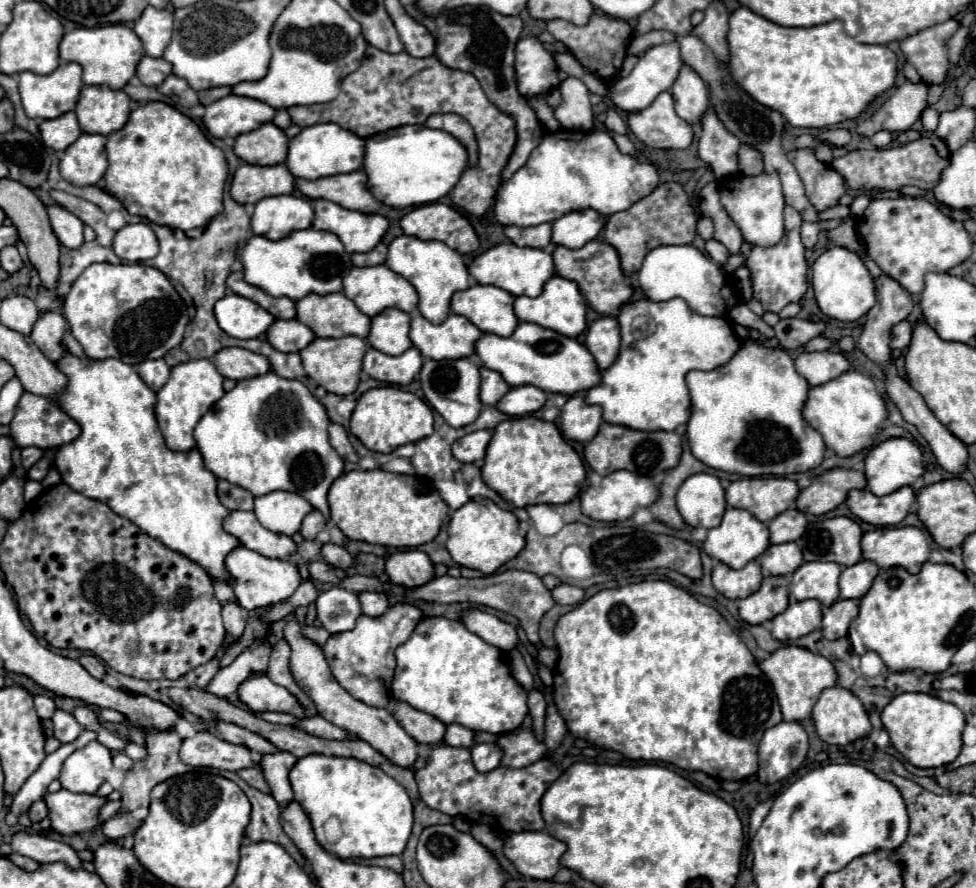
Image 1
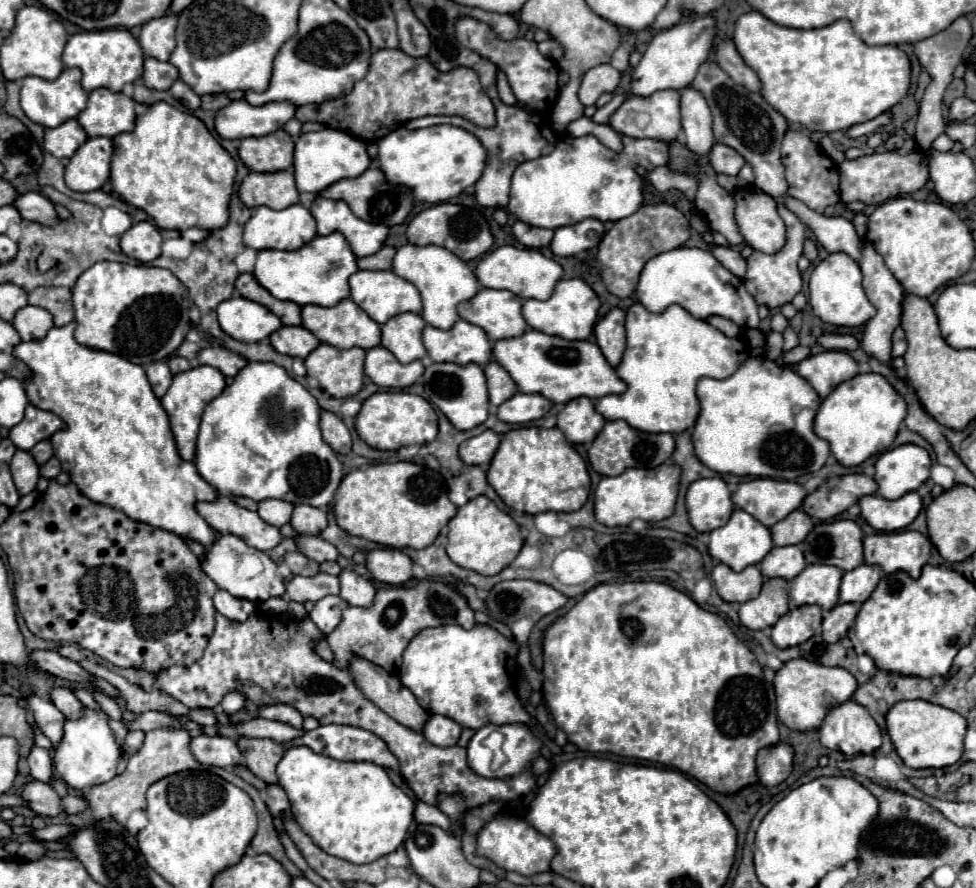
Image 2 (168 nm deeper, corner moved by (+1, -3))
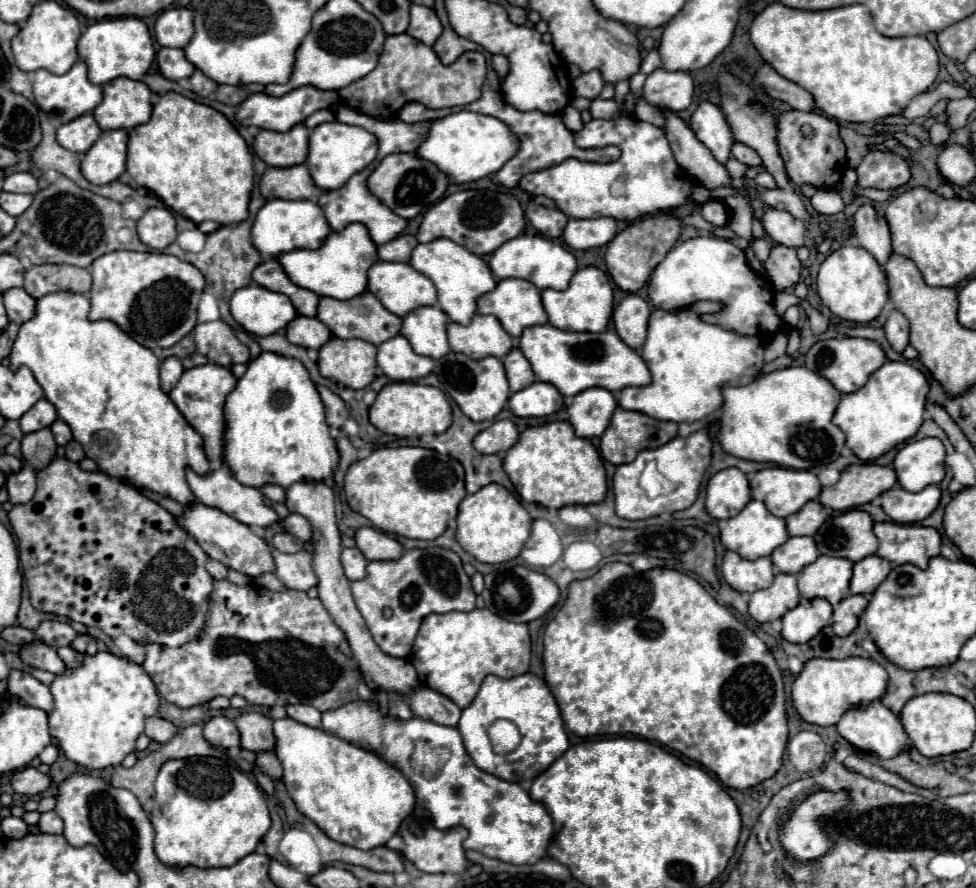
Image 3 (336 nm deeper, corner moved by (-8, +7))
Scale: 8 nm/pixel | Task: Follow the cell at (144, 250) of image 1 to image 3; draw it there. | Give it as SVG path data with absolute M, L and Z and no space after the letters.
M151 207L137 221L137 235L147 247L163 251L177 237L173 213L167 207Z

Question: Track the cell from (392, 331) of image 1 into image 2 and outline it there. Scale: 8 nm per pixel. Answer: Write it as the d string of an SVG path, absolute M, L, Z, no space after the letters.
M402 313L382 325L382 347L392 351L400 363L426 357L422 331L426 321L416 313Z

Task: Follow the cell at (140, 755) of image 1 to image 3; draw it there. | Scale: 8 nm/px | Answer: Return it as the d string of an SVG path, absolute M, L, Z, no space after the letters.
M31 643L31 645L25 645L21 651L19 651L19 657L23 659L23 663L31 665L31 667L37 667L37 669L45 669L45 671L51 671L55 675L63 673L65 663L59 659L57 651L49 645L41 645L41 643Z

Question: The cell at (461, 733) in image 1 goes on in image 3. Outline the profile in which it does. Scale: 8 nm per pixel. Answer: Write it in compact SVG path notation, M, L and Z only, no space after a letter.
M421 685L417 691L409 695L409 707L415 717L423 717L425 721L435 721L437 725L457 727L461 709L441 693Z

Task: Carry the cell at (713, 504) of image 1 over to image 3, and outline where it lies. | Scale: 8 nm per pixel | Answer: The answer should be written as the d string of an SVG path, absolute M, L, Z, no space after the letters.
M737 467L721 469L707 483L705 509L715 519L735 517L749 501L751 493L747 477Z

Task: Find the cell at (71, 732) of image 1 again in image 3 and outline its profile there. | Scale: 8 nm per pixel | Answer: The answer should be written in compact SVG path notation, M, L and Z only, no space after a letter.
M17 669L11 671L9 691L11 691L11 695L17 695L23 701L27 701L27 705L43 709L45 713L51 713L51 709L55 705L53 697L51 697L51 689L25 671L17 671Z

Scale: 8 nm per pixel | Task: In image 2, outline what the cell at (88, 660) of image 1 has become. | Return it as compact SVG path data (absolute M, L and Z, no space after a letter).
M60 645L58 649L56 649L62 657L66 657L66 659L72 659L72 661L80 661L84 655L82 655L82 651L76 647L76 645Z

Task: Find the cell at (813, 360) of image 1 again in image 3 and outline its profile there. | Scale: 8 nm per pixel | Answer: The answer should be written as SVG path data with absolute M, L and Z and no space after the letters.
M839 337L839 339L817 341L809 349L805 365L807 365L807 369L811 369L811 371L823 375L825 379L829 379L835 385L835 389L839 389L841 393L851 393L851 391L857 391L859 387L863 387L867 377L875 369L879 369L885 361L887 361L887 357L875 341L855 339L855 337Z

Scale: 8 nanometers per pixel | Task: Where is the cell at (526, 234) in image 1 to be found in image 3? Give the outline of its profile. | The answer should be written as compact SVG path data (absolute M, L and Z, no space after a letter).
M529 203L527 209L525 209L525 217L527 221L545 237L551 237L551 239L557 239L561 237L565 225L567 225L567 217L557 211L557 209L547 209L547 207L541 207L541 205L535 205L535 203Z

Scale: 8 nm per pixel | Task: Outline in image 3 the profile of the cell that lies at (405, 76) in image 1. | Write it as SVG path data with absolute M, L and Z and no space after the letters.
M387 35L383 53L377 67L363 79L339 89L339 99L351 109L377 119L397 119L397 113L405 103L417 101L429 109L443 109L455 105L467 105L481 97L481 87L487 75L485 57L479 51L463 53L455 63L443 65L433 47L421 41L401 35Z

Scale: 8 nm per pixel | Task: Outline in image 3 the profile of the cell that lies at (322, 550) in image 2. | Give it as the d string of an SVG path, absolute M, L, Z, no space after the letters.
M291 513L287 519L281 519L281 523L283 523L283 527L287 529L287 533L295 535L297 539L307 541L307 543L313 541L313 529L311 529L311 523L309 523L303 515Z

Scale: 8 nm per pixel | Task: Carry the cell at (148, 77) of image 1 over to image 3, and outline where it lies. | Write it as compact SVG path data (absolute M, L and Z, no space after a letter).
M161 47L157 53L157 65L163 77L171 81L179 81L185 77L191 77L195 71L195 65L191 65L183 53L183 49L171 49Z

